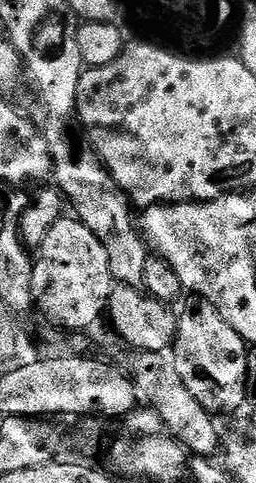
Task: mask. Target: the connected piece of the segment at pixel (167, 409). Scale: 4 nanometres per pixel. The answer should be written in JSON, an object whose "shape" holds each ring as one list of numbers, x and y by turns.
{"shape":[[135,351,132,354,129,374,135,387,136,400,143,399,150,410,161,417,166,434,176,439,187,448,192,456,200,455,206,459,218,456,221,451,221,430,215,424,216,416,189,393,185,381,181,381,181,373,177,373,177,365,170,354,161,351]]}

